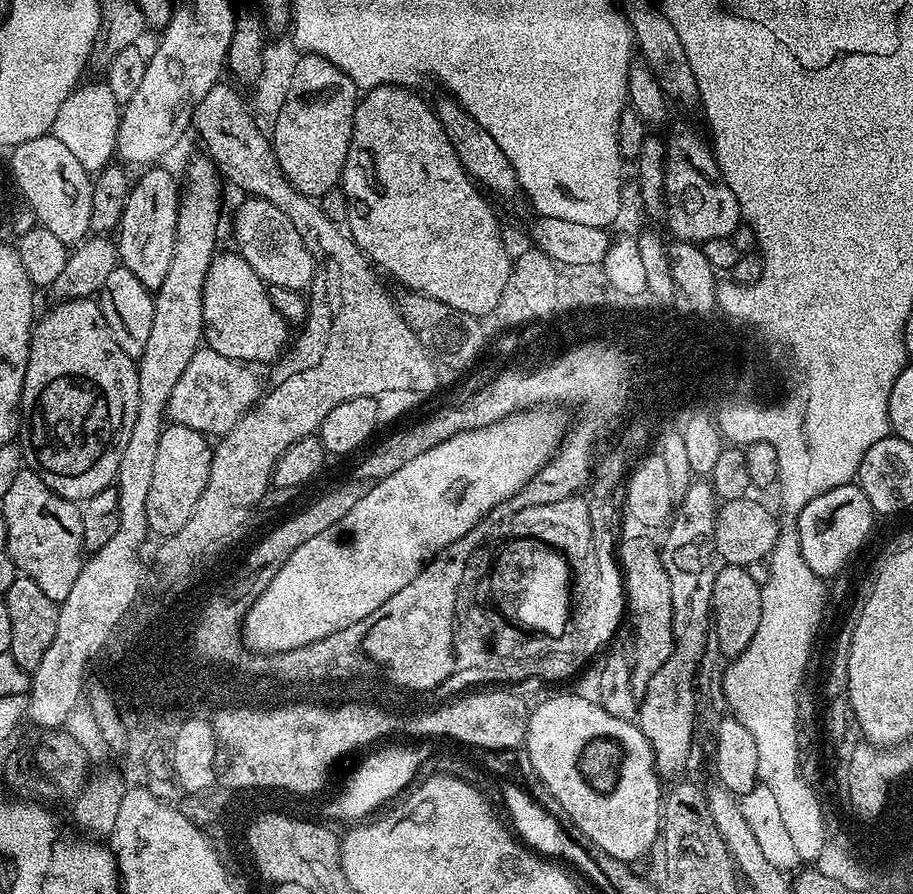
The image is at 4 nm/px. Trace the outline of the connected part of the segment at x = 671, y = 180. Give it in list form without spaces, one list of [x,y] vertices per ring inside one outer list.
[[[676,132],[667,137],[665,170],[666,225],[677,241],[702,246],[710,238],[732,236],[742,222],[738,198],[726,186],[716,161],[716,153],[707,139],[696,132]]]

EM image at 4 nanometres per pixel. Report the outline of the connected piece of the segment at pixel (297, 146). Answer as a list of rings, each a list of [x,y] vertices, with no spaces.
[[[311,54],[299,57],[286,102],[283,103],[281,113],[278,114],[270,139],[274,154],[278,158],[278,166],[282,166],[282,174],[286,174],[288,181],[302,195],[319,198],[341,183],[357,103],[356,83],[345,72],[338,70],[338,66],[334,66],[334,62]]]

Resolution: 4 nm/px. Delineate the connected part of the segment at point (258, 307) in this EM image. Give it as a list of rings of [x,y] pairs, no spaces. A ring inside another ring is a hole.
[[[235,251],[223,252],[212,257],[202,294],[204,340],[207,347],[226,358],[247,362],[252,366],[264,364],[267,360],[275,362],[289,347],[290,324],[271,305],[268,289],[250,262],[246,262]]]

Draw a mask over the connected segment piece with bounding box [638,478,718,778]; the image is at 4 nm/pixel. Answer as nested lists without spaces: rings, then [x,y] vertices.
[[[700,478],[693,479],[692,484],[686,490],[682,503],[675,509],[674,515],[671,517],[670,523],[667,525],[666,531],[668,533],[664,536],[664,544],[662,540],[662,547],[660,548],[660,557],[664,563],[666,574],[670,578],[670,602],[672,603],[672,653],[670,658],[666,658],[666,662],[662,662],[662,666],[657,672],[652,675],[650,682],[644,685],[642,689],[642,699],[639,701],[638,726],[642,730],[642,734],[646,738],[646,742],[650,742],[650,750],[652,751],[652,762],[657,772],[661,777],[672,778],[679,777],[679,772],[683,770],[688,764],[688,759],[692,756],[692,744],[694,748],[694,737],[696,734],[696,669],[700,666],[700,659],[704,653],[706,642],[710,639],[710,629],[713,627],[712,617],[712,595],[714,594],[714,578],[716,577],[716,570],[718,567],[718,557],[716,555],[716,514],[718,511],[718,497],[715,489],[707,479],[700,480]]]

